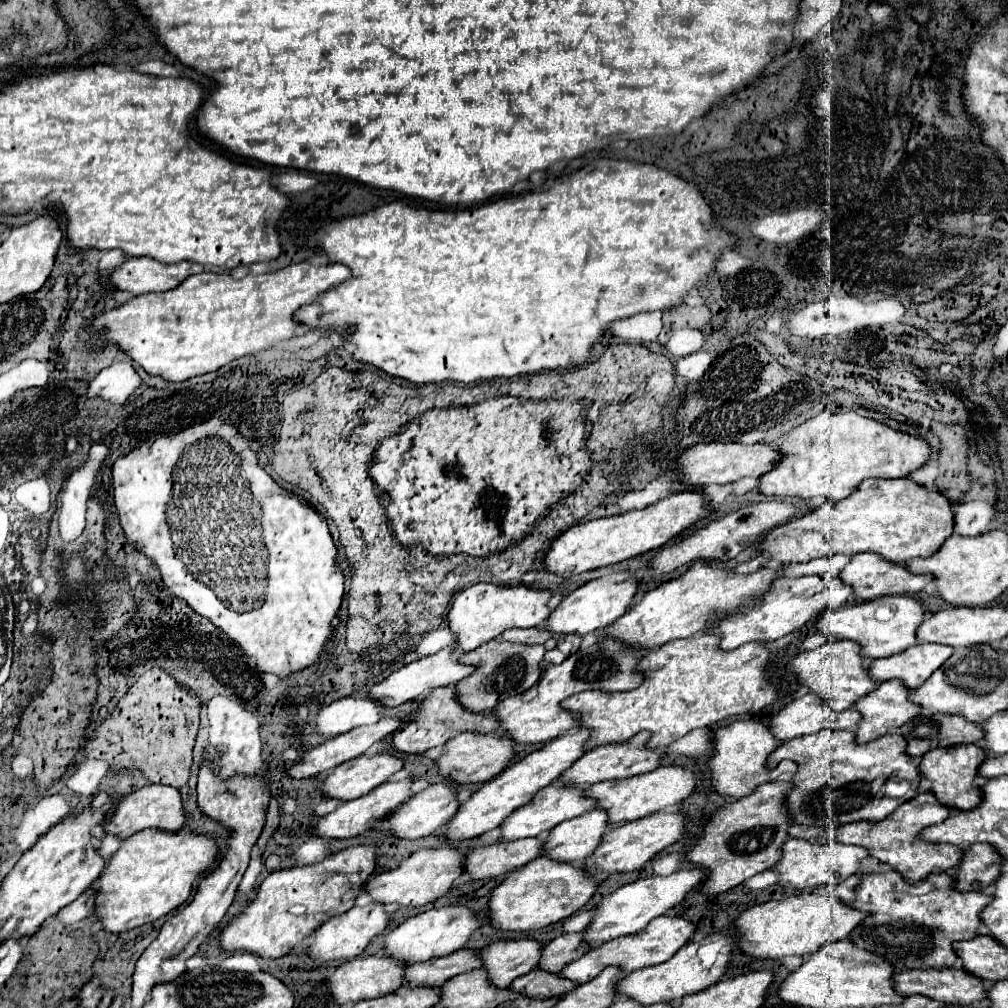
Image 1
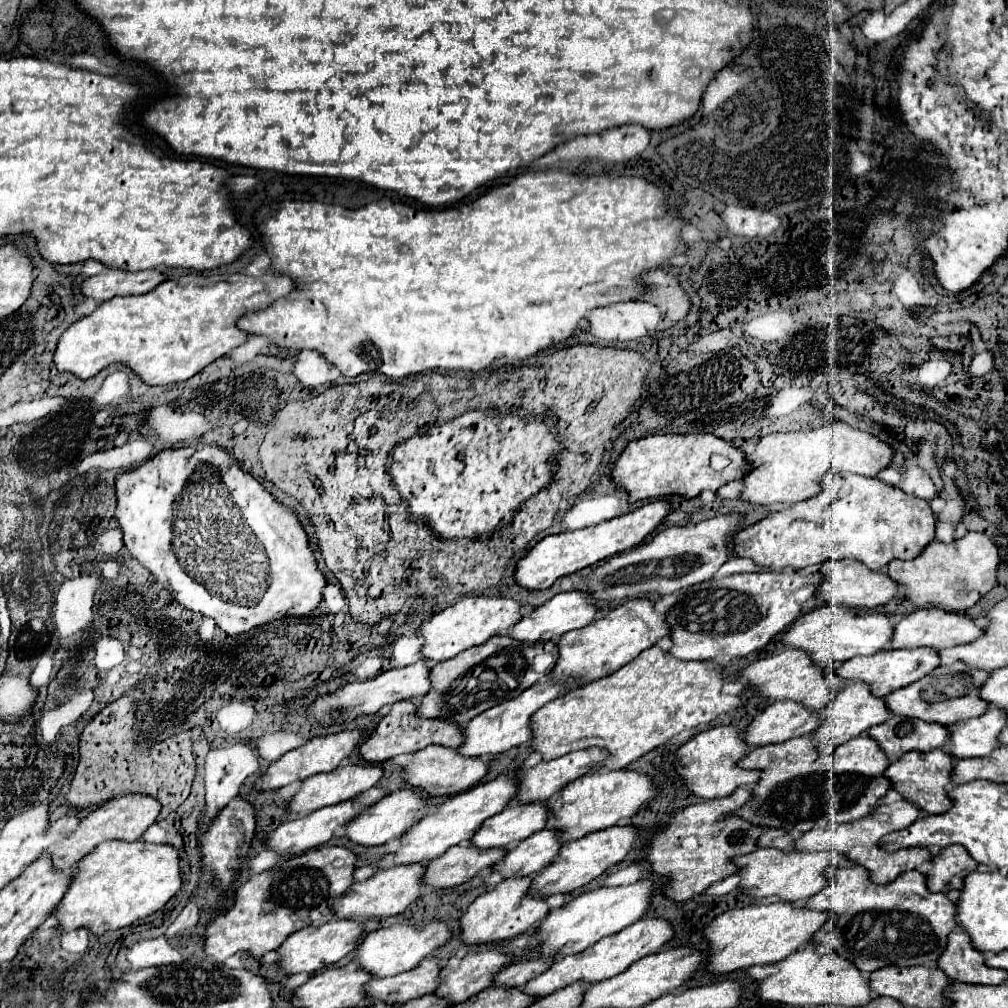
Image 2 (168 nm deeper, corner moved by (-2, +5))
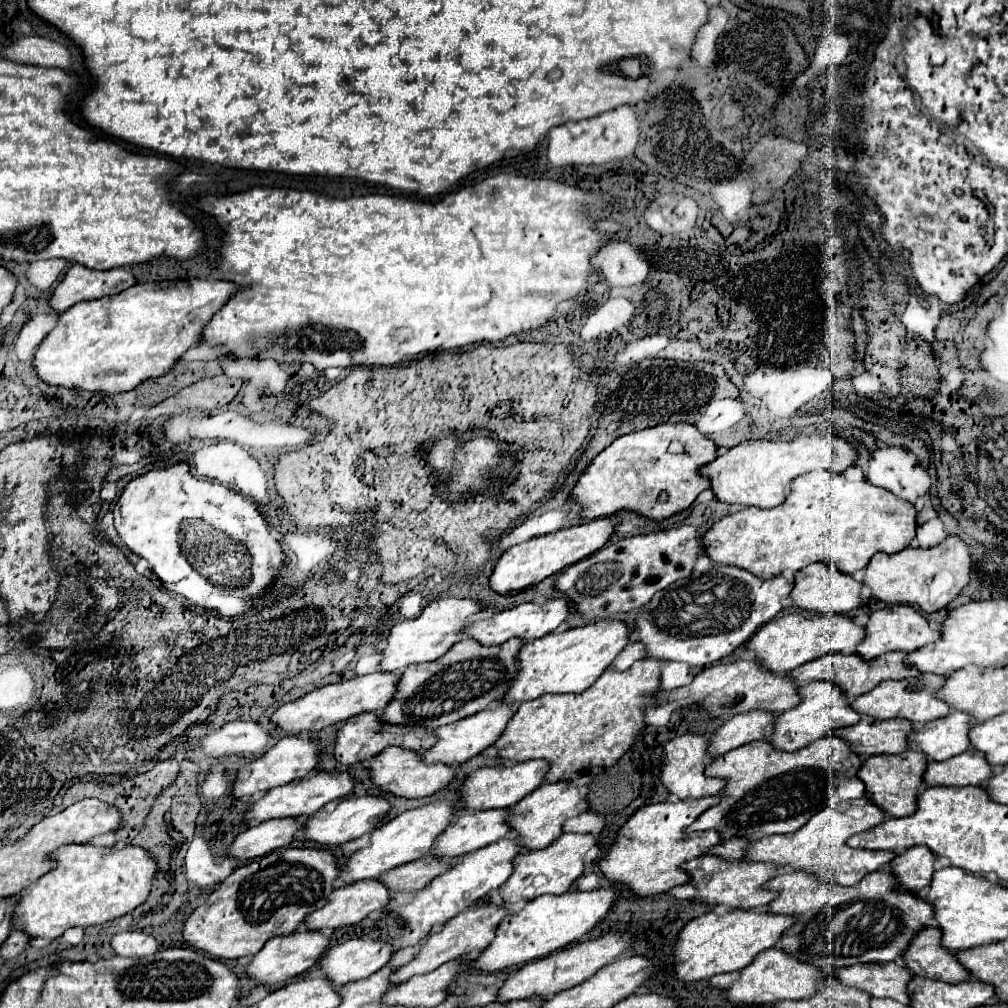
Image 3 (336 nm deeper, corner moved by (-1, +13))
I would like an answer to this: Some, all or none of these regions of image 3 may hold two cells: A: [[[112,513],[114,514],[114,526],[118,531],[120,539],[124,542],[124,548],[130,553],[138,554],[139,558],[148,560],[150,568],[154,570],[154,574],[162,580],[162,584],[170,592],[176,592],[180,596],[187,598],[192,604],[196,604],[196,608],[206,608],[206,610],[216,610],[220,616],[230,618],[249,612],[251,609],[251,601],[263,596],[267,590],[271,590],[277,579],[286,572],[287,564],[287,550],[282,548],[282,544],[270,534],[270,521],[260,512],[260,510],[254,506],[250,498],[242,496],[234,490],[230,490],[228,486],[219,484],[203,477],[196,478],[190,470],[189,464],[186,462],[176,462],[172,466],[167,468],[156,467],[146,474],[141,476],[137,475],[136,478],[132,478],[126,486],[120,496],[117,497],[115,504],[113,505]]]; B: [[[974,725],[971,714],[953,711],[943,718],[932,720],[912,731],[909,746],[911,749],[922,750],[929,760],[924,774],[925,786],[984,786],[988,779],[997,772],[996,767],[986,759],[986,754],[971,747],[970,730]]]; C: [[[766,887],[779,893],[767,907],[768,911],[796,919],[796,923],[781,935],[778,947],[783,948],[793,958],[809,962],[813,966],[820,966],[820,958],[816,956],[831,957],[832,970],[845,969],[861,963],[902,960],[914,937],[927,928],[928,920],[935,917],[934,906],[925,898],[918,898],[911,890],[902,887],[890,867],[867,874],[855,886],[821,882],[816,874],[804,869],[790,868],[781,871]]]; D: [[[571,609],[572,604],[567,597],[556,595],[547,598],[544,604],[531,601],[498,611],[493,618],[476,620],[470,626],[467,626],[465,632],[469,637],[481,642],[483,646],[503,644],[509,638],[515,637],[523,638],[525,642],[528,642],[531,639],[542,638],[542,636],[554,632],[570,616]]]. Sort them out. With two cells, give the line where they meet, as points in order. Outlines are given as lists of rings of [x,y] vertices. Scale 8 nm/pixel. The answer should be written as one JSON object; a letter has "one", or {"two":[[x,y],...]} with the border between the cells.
{"A":"one","B":{"two":[[971,747],[941,761],[929,761]]},"C":"one","D":"one"}

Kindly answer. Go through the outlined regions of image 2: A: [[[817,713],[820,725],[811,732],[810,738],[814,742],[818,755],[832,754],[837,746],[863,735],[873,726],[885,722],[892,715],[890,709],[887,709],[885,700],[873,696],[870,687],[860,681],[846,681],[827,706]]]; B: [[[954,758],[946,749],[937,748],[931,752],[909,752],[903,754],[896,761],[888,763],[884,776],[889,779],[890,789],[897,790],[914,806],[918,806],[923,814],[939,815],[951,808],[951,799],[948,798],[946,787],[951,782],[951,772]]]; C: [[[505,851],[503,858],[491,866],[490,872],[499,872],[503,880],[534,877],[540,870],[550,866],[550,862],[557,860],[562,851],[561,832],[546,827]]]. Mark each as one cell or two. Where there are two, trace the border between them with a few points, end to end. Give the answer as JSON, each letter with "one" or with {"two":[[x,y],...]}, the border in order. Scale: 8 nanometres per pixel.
{"A":"one","B":"one","C":"one"}

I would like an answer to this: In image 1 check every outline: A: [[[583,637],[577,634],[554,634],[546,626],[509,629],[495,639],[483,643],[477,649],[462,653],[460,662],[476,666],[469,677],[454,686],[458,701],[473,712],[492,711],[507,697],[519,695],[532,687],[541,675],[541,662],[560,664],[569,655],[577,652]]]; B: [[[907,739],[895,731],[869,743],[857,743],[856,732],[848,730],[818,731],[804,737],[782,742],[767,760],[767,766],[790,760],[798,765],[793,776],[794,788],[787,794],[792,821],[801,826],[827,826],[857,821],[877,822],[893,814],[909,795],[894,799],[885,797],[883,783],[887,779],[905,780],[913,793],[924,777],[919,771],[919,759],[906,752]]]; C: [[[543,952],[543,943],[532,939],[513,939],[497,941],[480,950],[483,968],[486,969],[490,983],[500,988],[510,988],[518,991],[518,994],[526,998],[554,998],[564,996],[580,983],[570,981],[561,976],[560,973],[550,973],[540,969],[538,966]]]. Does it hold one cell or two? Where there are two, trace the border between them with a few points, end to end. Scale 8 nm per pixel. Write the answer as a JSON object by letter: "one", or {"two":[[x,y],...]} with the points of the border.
{"A":"one","B":"one","C":{"two":[[538,966],[518,976],[509,985],[510,987]]}}

